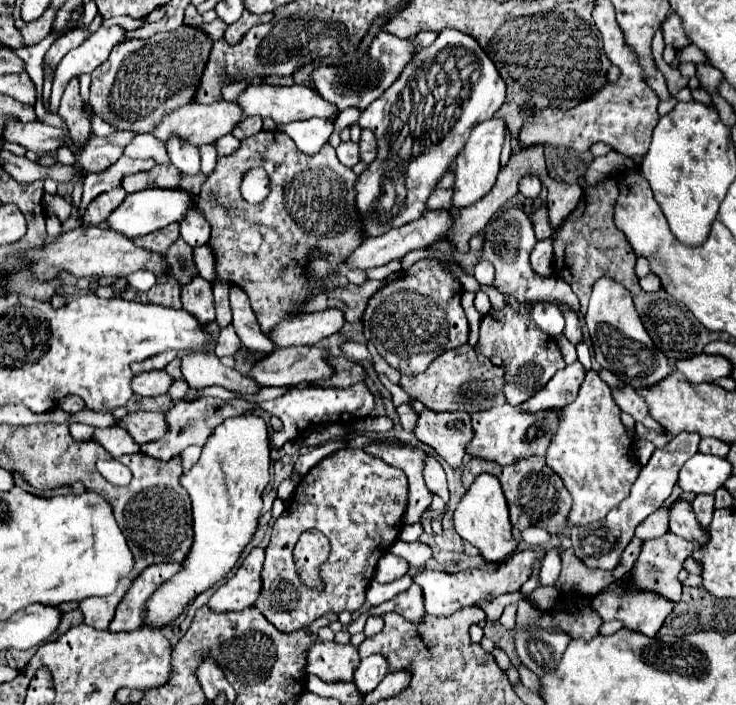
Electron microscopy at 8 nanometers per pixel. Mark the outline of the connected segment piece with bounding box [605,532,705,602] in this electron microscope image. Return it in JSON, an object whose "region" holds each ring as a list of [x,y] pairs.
{"region":[[[667,532],[667,534],[653,538],[653,540],[645,540],[637,562],[633,564],[633,568],[629,572],[629,578],[627,580],[619,578],[611,586],[607,586],[605,590],[617,592],[617,594],[635,592],[635,590],[637,592],[653,592],[653,594],[659,594],[659,596],[671,600],[671,602],[679,602],[683,586],[681,586],[677,574],[683,570],[683,562],[687,558],[691,558],[693,552],[697,552],[697,548],[705,548],[705,544],[697,544],[695,540],[685,540],[681,536],[675,536],[673,532]]]}

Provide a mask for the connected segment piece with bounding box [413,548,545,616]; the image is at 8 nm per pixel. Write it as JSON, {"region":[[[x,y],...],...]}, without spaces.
{"region":[[[527,548],[527,550],[515,552],[505,564],[499,564],[497,568],[493,568],[493,566],[473,568],[473,570],[465,570],[465,572],[457,572],[457,574],[445,574],[445,572],[437,572],[437,570],[423,570],[421,574],[413,576],[413,582],[423,588],[427,614],[453,616],[455,612],[467,608],[467,606],[477,606],[479,602],[493,600],[501,594],[519,592],[519,588],[527,582],[529,574],[531,574],[533,560],[541,558],[543,552],[545,550],[541,550],[541,548]]]}

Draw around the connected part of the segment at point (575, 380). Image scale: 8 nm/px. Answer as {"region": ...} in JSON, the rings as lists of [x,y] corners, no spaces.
{"region":[[[577,360],[565,366],[561,372],[557,372],[557,376],[553,376],[553,380],[549,380],[549,384],[541,392],[537,392],[529,402],[525,402],[521,410],[537,412],[545,408],[565,408],[577,398],[583,378],[585,378],[585,368]]]}

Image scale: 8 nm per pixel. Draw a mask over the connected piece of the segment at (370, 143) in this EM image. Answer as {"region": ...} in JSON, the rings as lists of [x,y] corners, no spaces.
{"region":[[[363,130],[361,138],[359,138],[359,150],[361,150],[361,160],[365,164],[369,164],[375,158],[375,150],[377,150],[377,142],[373,138],[371,130]]]}

